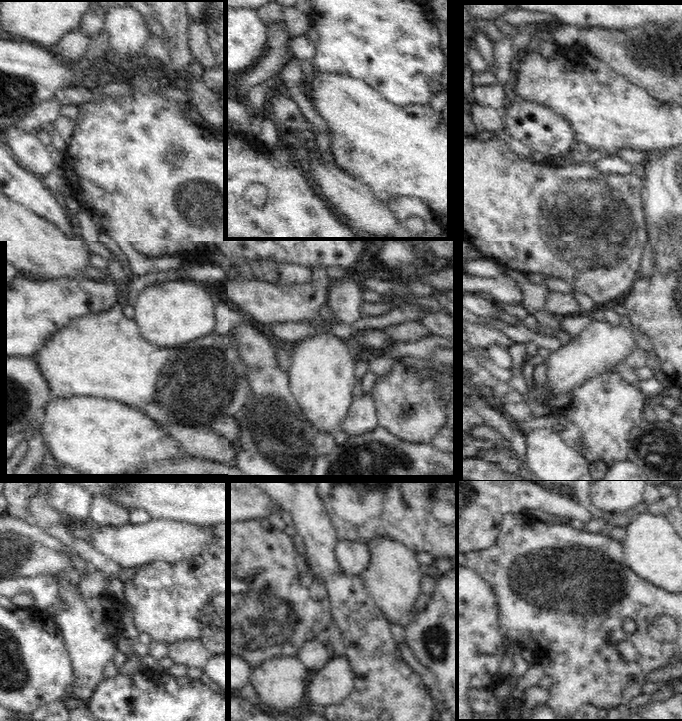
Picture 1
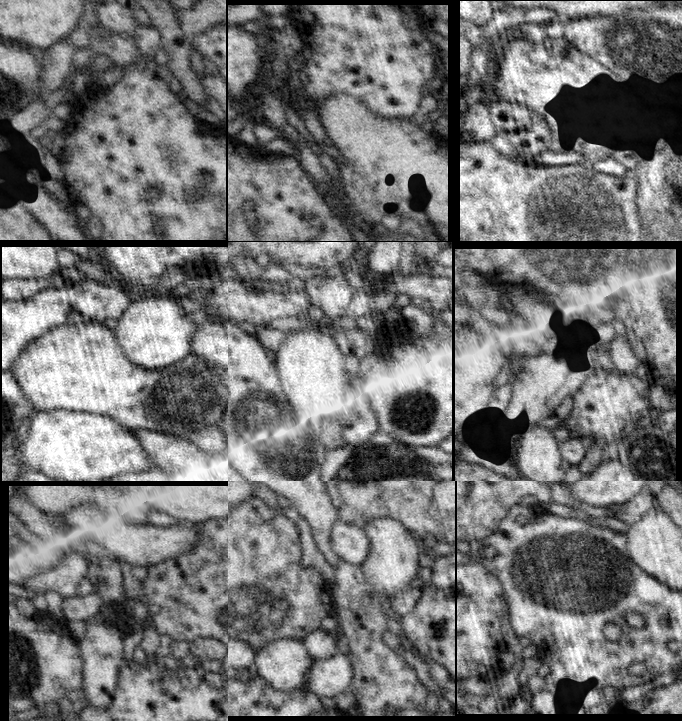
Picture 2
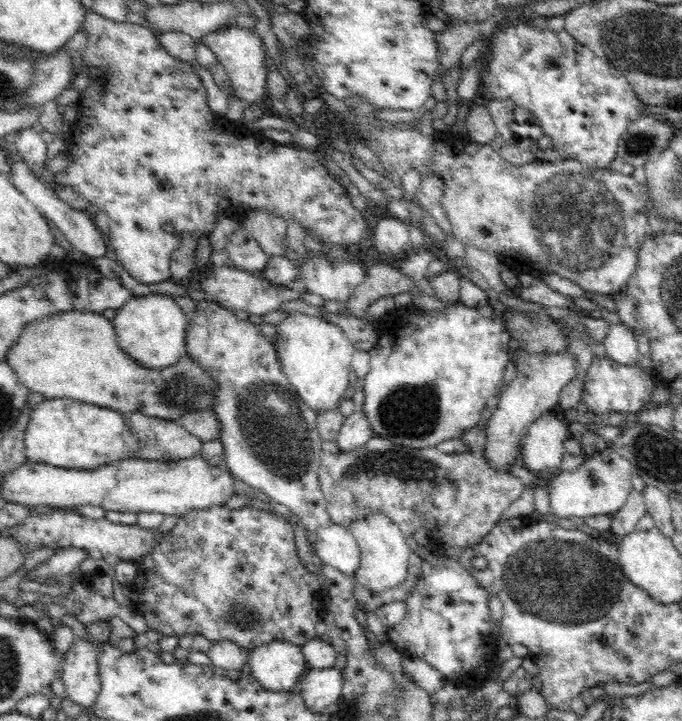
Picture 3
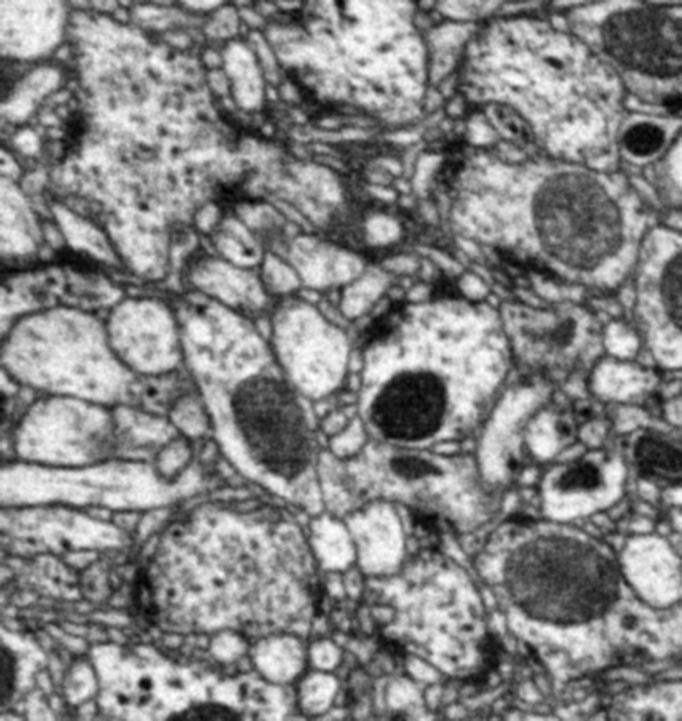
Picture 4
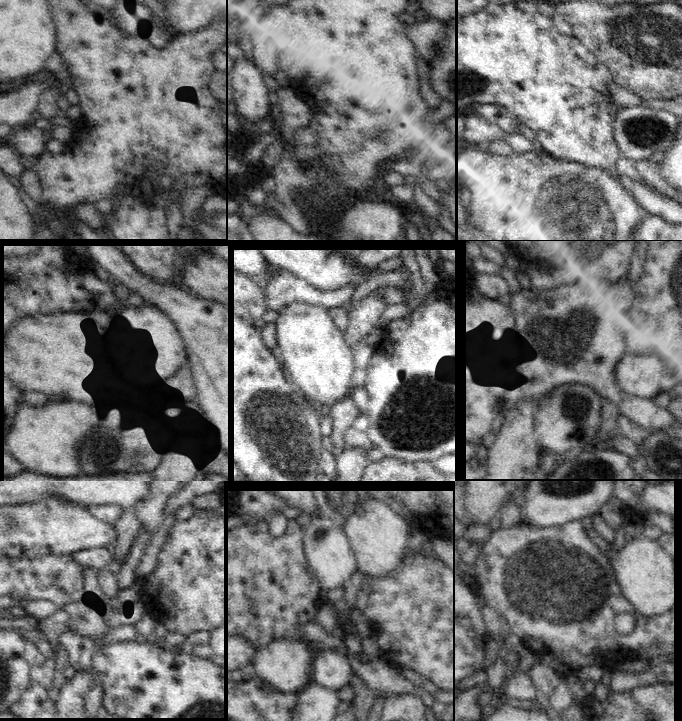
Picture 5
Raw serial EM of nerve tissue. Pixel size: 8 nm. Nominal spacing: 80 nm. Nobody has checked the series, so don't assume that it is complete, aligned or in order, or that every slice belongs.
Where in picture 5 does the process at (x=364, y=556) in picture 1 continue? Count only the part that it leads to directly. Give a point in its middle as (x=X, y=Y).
(x=327, y=551)

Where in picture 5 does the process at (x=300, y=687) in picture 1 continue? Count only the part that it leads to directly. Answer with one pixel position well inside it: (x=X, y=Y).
(x=285, y=665)

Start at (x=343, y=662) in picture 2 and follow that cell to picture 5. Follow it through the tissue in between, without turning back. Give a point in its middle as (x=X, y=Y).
(x=315, y=707)

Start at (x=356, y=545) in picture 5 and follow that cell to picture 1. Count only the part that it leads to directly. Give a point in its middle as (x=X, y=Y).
(x=394, y=580)

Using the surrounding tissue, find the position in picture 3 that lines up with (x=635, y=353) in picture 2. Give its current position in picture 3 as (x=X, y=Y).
(x=635, y=348)

